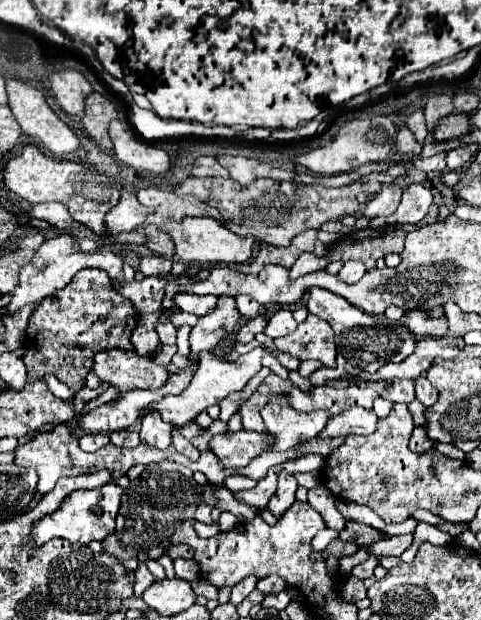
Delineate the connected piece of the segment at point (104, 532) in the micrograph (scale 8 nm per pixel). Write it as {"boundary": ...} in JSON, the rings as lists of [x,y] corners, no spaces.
{"boundary":[[[106,483],[98,489],[90,489],[90,491],[74,491],[70,497],[66,497],[66,501],[62,503],[62,507],[46,517],[42,517],[34,529],[32,529],[32,537],[36,545],[46,543],[52,537],[62,537],[68,539],[70,543],[84,543],[88,545],[92,539],[104,541],[108,535],[114,533],[114,521],[120,509],[120,497],[122,497],[124,489],[116,483]]]}

